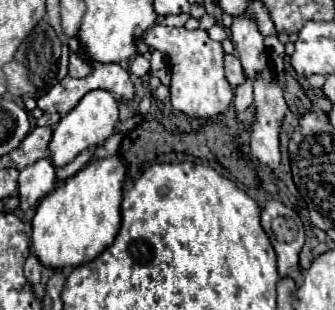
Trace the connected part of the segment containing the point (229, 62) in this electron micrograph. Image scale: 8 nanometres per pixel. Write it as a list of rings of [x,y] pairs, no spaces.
[[[234,54],[224,56],[224,72],[226,72],[226,80],[230,82],[232,88],[236,88],[238,84],[242,84],[246,80],[242,74],[242,64],[238,62],[238,58]]]

